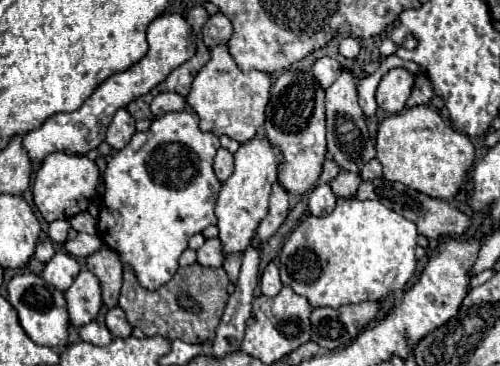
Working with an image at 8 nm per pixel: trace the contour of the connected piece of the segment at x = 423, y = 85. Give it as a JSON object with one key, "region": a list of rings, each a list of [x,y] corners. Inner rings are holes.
{"region":[[[424,71],[416,73],[416,83],[414,83],[414,89],[412,89],[412,95],[410,99],[406,101],[406,107],[412,109],[416,105],[430,105],[432,97],[434,97],[434,89],[432,89],[432,83],[428,79],[428,75]]]}

